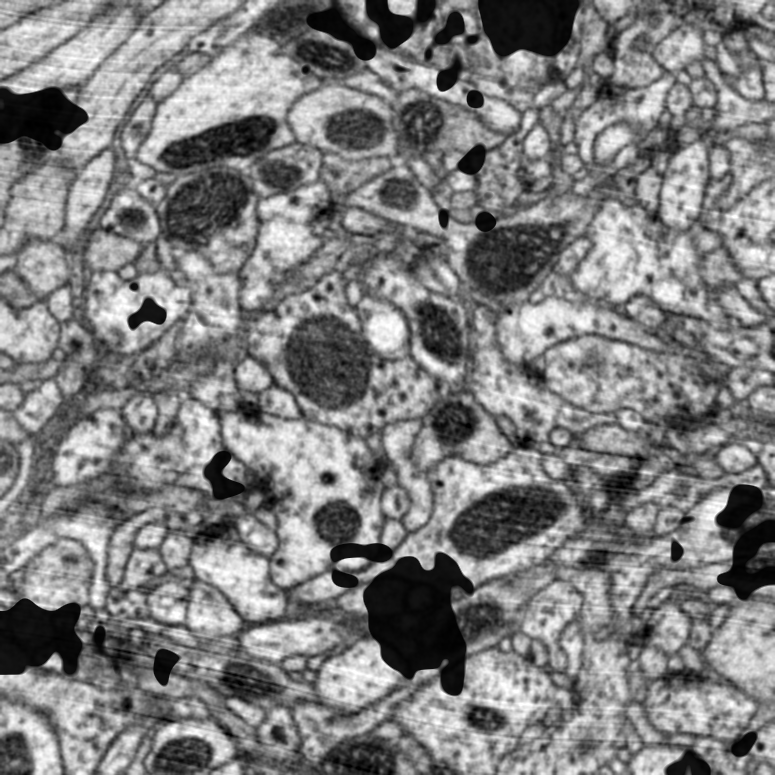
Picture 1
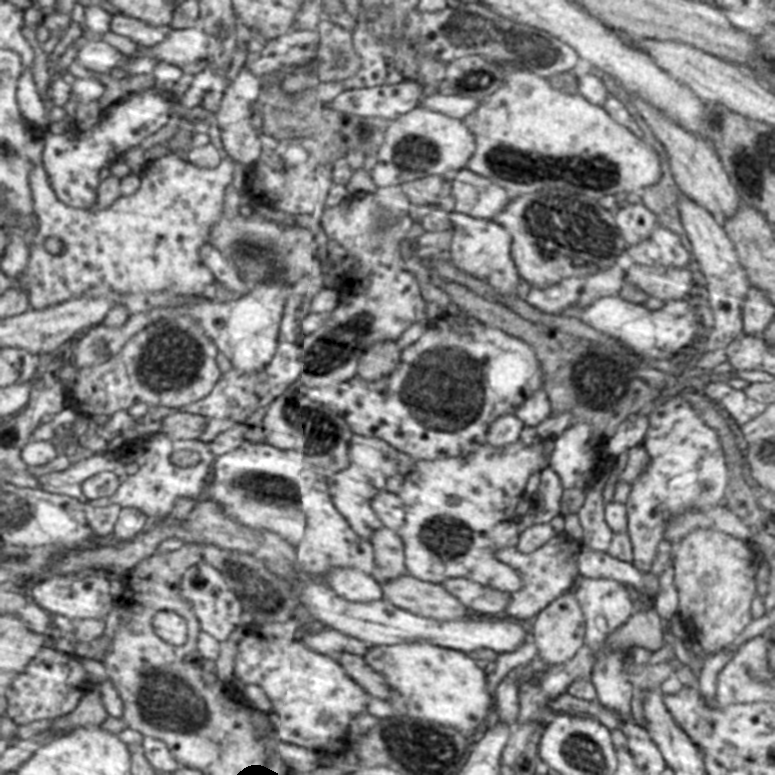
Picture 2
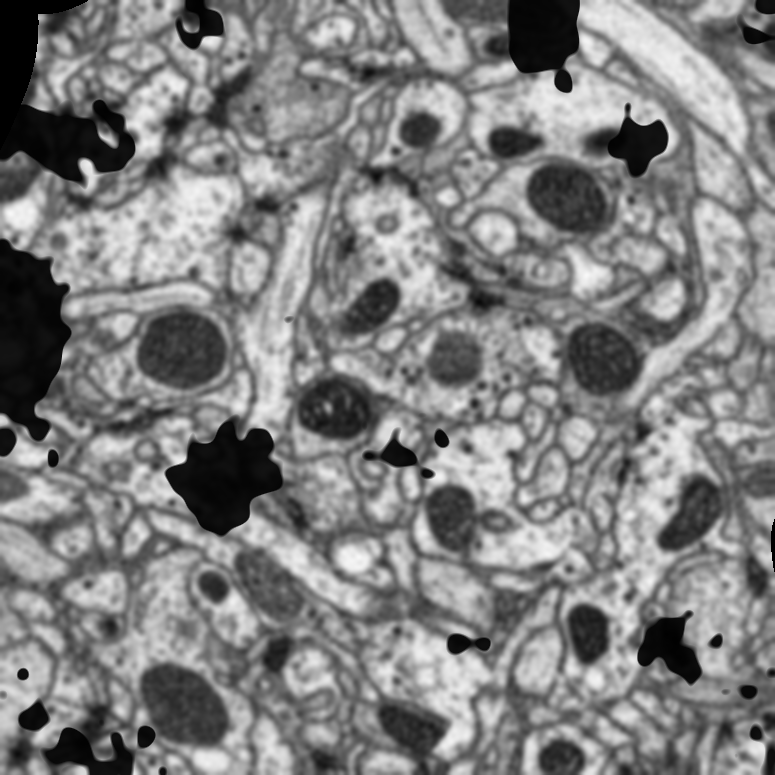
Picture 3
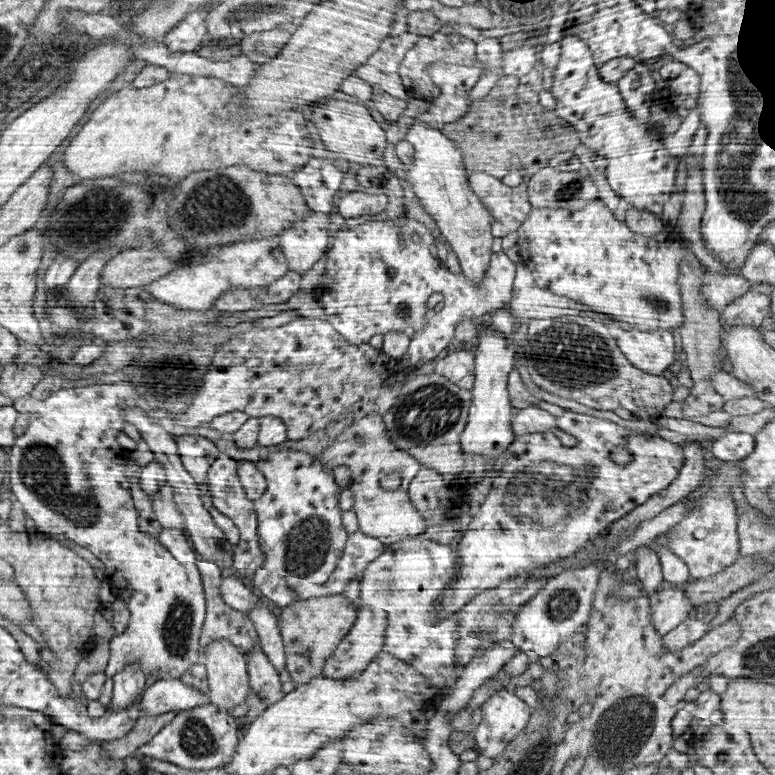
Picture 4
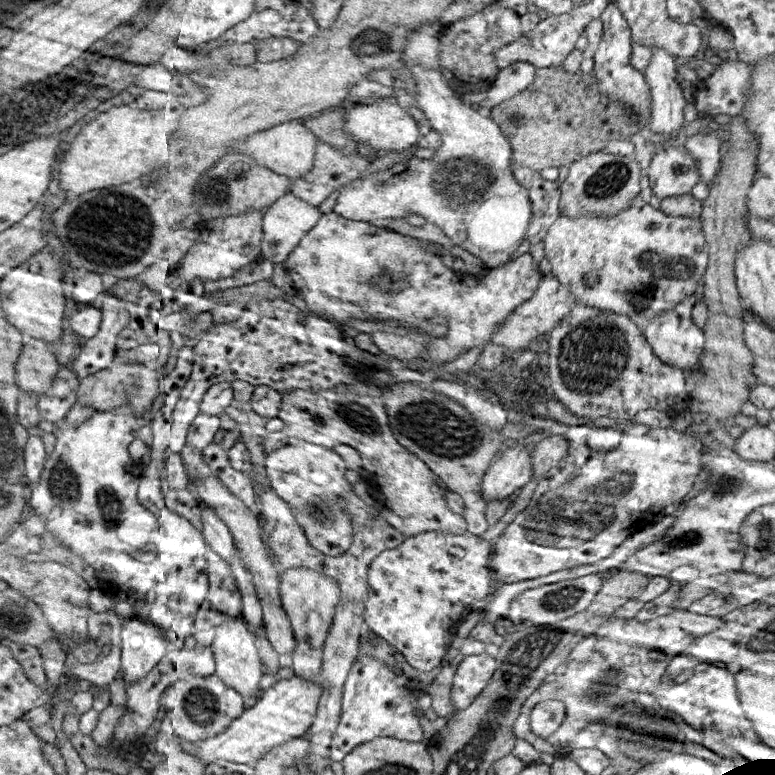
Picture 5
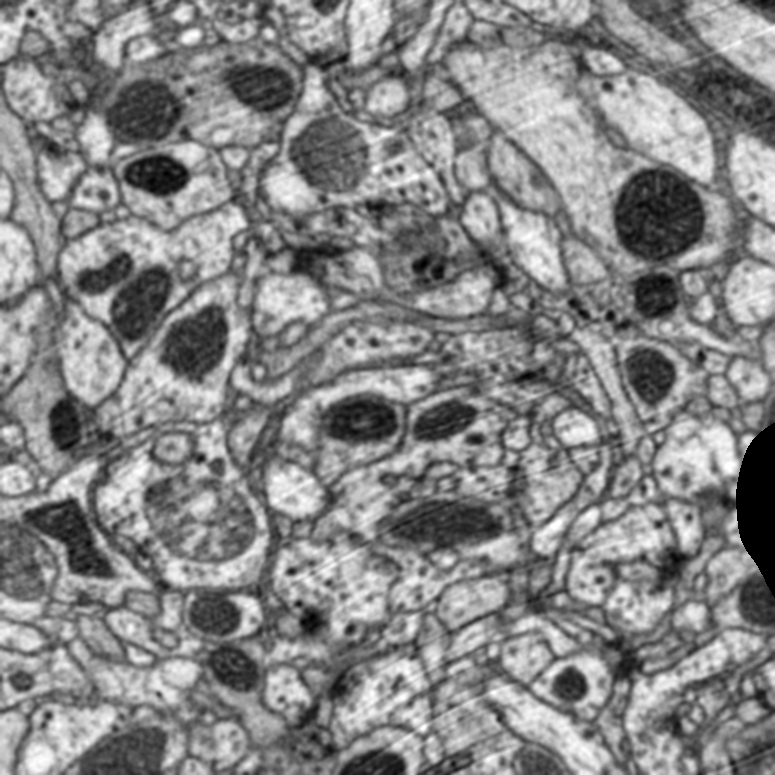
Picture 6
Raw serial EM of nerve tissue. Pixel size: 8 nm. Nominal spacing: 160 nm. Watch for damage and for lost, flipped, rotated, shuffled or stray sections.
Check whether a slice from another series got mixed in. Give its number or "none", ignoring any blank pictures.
none

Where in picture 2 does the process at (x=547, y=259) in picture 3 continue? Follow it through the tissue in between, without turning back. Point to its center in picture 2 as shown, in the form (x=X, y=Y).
(x=551, y=301)

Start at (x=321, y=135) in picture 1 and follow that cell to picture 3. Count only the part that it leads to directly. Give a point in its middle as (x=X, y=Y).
(x=428, y=112)

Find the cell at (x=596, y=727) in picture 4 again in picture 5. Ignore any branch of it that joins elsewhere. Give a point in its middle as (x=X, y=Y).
(x=607, y=669)

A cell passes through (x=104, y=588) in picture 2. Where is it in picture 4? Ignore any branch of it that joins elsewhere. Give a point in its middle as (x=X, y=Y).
(x=669, y=607)

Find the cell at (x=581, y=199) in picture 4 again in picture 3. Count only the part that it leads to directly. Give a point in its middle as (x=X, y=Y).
(x=216, y=157)

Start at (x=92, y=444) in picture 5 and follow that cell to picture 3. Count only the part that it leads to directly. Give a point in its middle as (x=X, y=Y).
(x=671, y=504)

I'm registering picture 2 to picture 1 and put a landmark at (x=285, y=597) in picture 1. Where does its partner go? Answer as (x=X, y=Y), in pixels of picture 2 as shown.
(x=502, y=599)

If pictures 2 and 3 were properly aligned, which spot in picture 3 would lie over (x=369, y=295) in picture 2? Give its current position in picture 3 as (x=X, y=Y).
(x=384, y=272)

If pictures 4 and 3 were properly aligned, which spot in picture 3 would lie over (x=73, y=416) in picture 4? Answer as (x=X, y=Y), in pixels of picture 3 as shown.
(x=663, y=435)

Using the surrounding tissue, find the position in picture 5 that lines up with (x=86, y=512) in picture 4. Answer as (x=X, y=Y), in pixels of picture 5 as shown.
(x=106, y=535)

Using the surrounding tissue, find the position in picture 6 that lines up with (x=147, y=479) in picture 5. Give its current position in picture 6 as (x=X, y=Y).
(x=639, y=466)

